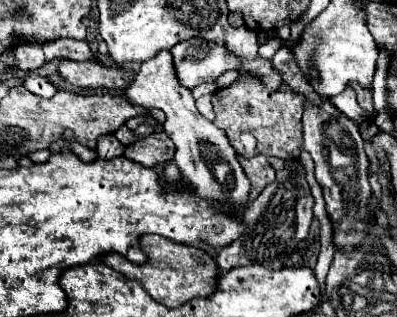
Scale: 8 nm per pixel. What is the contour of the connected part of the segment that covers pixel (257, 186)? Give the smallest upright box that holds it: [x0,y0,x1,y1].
[238,155,274,201]

